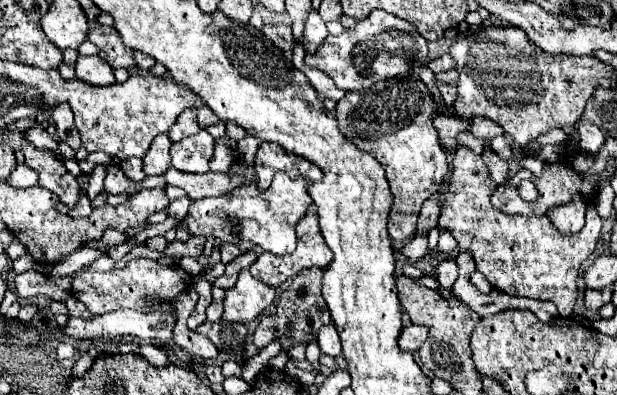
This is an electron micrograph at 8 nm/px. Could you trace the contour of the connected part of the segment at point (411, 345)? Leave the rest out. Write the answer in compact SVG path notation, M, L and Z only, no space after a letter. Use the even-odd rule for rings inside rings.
M406 326L400 334L400 340L398 340L398 346L402 350L408 350L408 352L416 352L420 350L420 346L424 344L424 340L428 338L428 328L426 326Z

